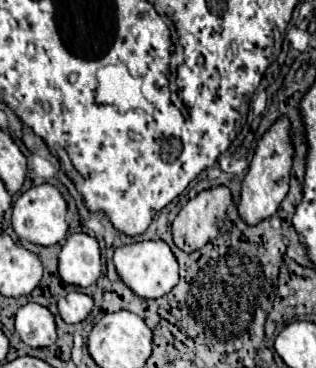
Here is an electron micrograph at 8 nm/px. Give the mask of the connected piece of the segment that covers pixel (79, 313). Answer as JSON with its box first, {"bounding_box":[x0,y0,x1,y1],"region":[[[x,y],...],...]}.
{"bounding_box":[58,292,94,324],"region":[[[68,292],[64,298],[58,300],[58,310],[64,322],[68,324],[76,324],[88,318],[88,314],[92,314],[94,310],[94,300],[88,294],[82,292]]]}

